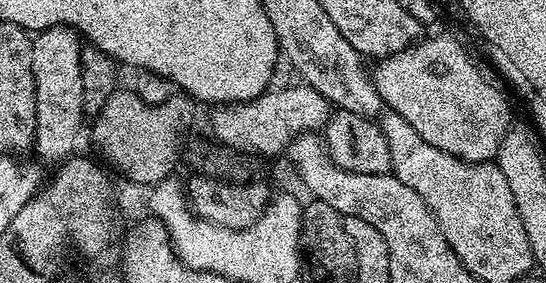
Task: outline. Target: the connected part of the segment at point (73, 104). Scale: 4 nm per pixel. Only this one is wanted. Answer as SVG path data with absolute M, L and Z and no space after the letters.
M50 26L34 35L31 47L35 77L34 149L39 150L41 157L58 163L74 151L71 149L85 119L81 96L81 35L70 26Z

